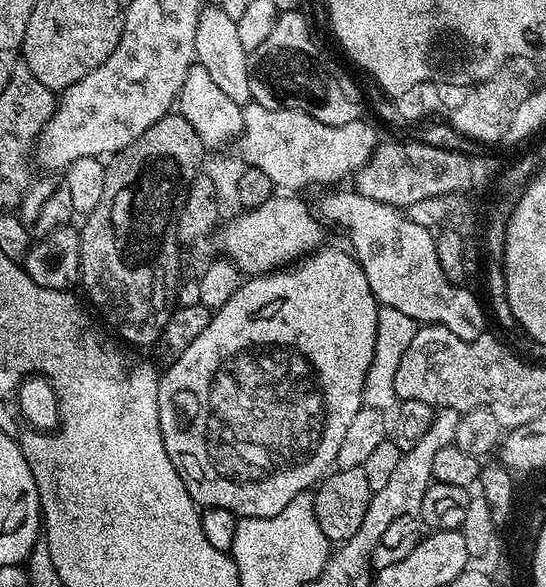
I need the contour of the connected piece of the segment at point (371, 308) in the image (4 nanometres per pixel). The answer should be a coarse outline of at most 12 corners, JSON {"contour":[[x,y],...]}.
{"contour":[[353,253],[245,279],[163,369],[197,505],[270,518],[363,405]]}

